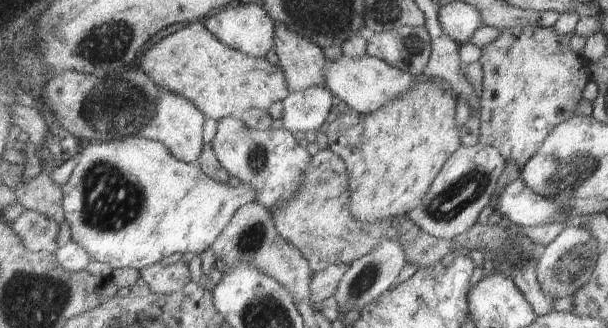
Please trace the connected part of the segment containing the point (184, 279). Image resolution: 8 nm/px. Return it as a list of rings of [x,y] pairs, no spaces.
[[[181,260],[172,265],[155,263],[141,269],[140,276],[145,279],[153,293],[160,295],[179,292],[191,282],[189,266]]]

